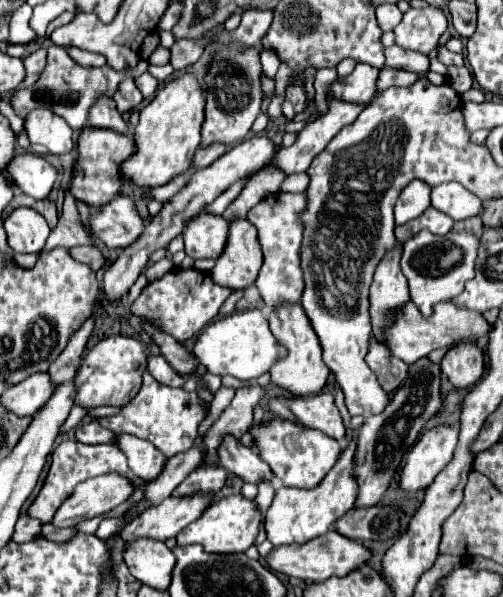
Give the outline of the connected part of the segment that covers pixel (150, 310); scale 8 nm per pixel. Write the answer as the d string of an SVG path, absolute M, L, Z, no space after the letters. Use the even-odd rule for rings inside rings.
M179 266L179 268L173 268L169 274L165 274L163 278L147 284L141 296L133 302L131 312L157 322L165 332L175 336L179 342L185 342L193 338L197 332L201 332L203 326L219 314L219 308L229 298L229 294L231 294L231 288L215 284L211 274L195 270L195 268Z

